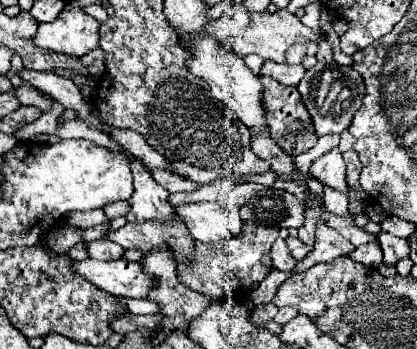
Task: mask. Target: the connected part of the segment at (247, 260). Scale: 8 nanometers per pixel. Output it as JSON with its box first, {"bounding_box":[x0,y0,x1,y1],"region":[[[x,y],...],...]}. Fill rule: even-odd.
{"bounding_box":[178,221,278,299],"region":[[[246,221],[238,237],[224,240],[223,243],[196,241],[194,253],[190,255],[192,265],[190,267],[178,265],[178,279],[190,289],[212,295],[216,299],[231,299],[236,287],[245,292],[251,292],[272,270],[272,267],[263,264],[262,257],[271,249],[278,236],[278,227],[266,227],[264,224]],[[260,231],[270,231],[270,233],[260,233]]]}

